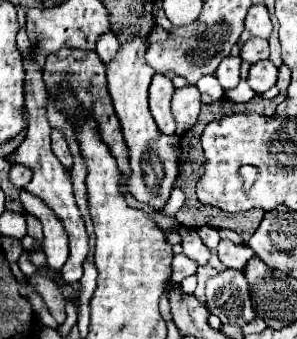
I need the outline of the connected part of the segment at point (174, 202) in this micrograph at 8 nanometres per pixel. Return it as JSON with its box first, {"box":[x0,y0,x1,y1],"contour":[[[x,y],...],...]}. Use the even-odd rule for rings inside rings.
{"box":[162,187,184,215],"contour":[[[174,187],[174,189],[172,189],[172,195],[170,195],[168,203],[166,203],[166,207],[162,209],[162,213],[174,215],[174,213],[182,207],[182,203],[184,203],[184,191],[182,191],[180,187]]]}

